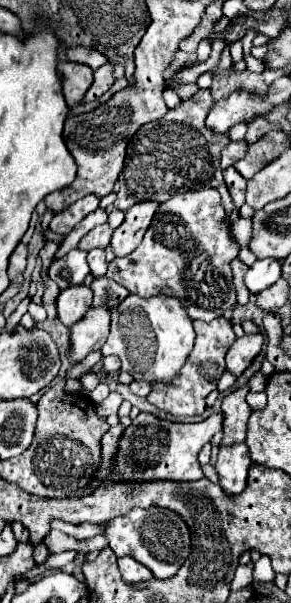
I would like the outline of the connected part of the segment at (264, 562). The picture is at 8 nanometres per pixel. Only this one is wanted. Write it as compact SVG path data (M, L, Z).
M261 556L255 562L255 568L253 568L253 580L257 580L257 582L273 582L273 578L275 578L275 572L271 568L271 560L267 556Z

